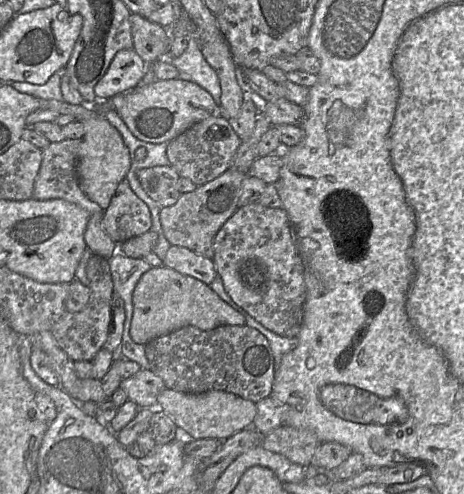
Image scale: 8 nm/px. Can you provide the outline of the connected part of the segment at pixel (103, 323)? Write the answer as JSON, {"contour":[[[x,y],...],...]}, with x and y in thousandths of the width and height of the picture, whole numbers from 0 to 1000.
{"contour":[[[198,516],[185,540],[192,565],[194,605],[188,619],[162,634],[140,630],[108,668],[127,702],[159,733],[194,731],[226,700],[239,656],[239,607],[244,571],[235,530],[213,516]]]}

